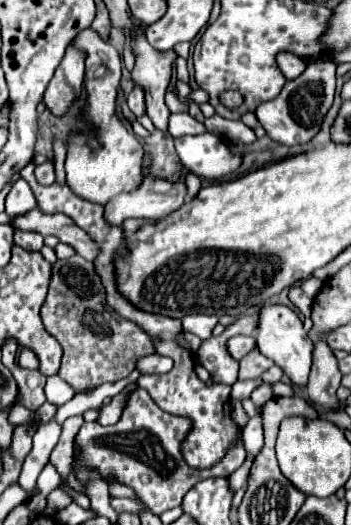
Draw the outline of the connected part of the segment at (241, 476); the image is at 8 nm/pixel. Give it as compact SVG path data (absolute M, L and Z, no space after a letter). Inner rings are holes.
M247 456L245 458L245 462L243 462L243 466L235 472L235 474L231 474L231 484L235 486L235 490L239 490L241 486L245 486L245 482L247 482L247 476L249 476L249 468L251 468L251 462L253 462L253 456Z

